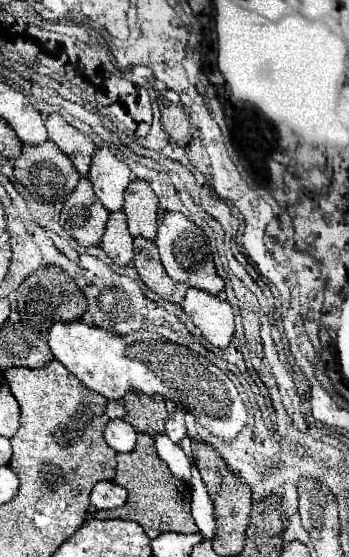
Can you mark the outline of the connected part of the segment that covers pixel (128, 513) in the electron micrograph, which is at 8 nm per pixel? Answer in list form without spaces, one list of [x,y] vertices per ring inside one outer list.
[[[137,434],[137,446],[133,452],[117,454],[115,482],[127,488],[129,492],[127,502],[113,510],[97,510],[93,518],[133,520],[143,526],[149,538],[155,538],[161,532],[181,532],[181,534],[197,532],[197,526],[191,520],[191,486],[177,480],[171,474],[169,466],[159,458],[155,450],[155,442],[149,434]]]

